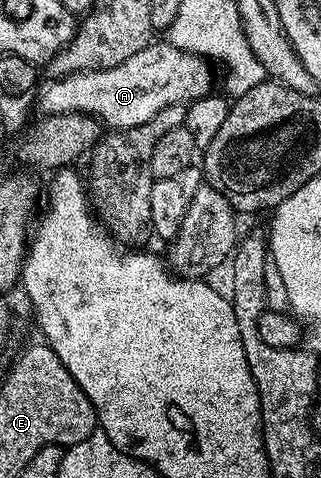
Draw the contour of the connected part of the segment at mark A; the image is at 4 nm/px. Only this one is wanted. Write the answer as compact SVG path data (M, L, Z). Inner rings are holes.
M151 42L139 50L139 54L131 54L127 62L119 62L119 66L94 72L76 72L50 79L50 84L42 83L39 88L40 111L51 116L82 112L85 116L100 120L109 130L143 126L143 122L151 122L163 106L188 105L210 95L214 88L213 72L209 66L208 59L177 49L173 44Z

